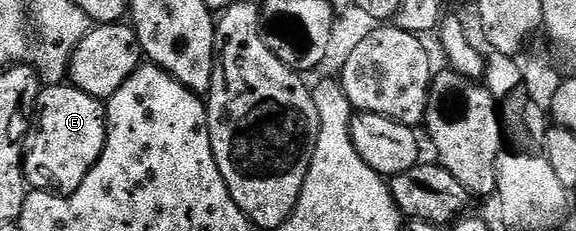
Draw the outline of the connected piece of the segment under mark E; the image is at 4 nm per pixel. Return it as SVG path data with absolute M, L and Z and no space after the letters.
M72 83L39 88L36 132L22 163L27 186L39 193L75 193L104 151L106 130L106 107L99 98L80 91Z

